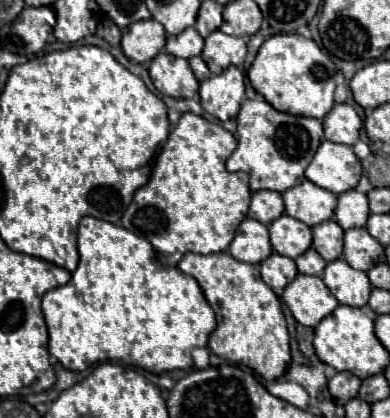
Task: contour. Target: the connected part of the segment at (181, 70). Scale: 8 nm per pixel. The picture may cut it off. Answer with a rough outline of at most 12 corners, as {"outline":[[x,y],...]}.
{"outline":[[158,53],[150,65],[156,89],[174,99],[198,93],[186,59]]}

